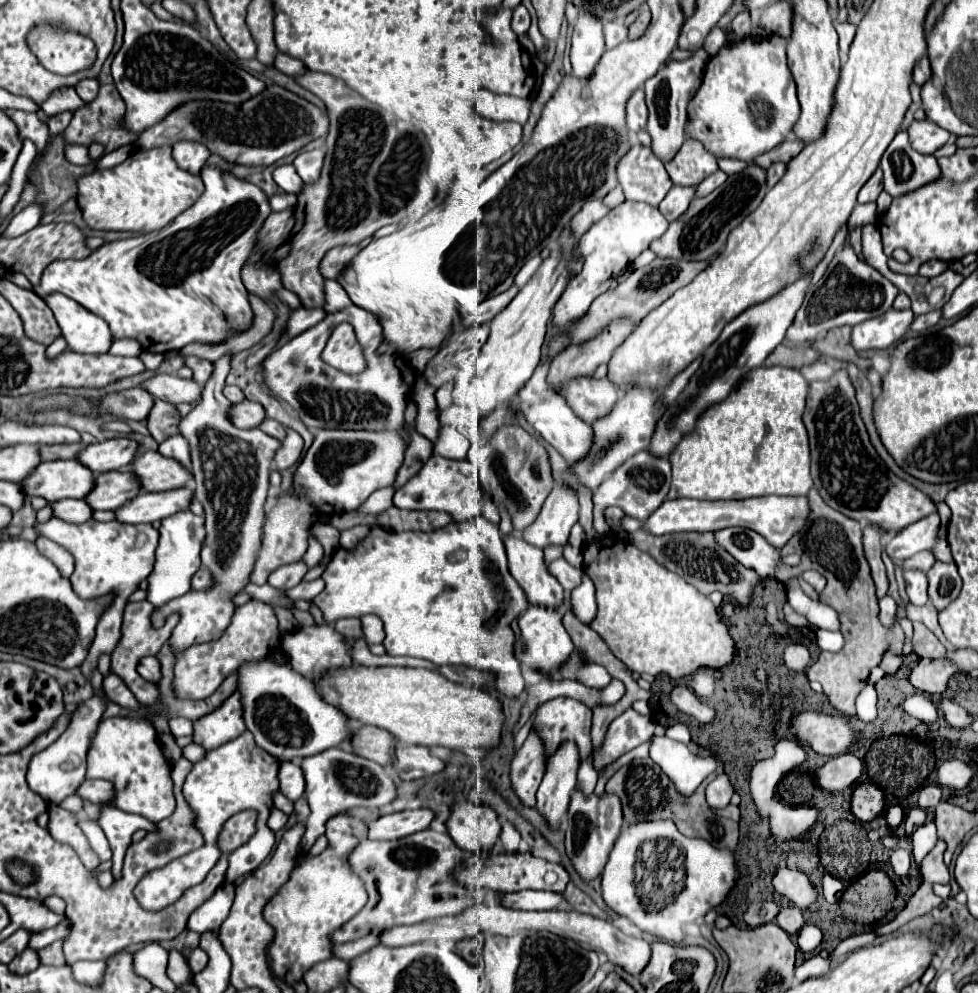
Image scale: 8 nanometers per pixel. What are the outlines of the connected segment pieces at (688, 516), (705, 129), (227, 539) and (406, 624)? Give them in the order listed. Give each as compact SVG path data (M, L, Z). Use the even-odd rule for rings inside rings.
M755 497L741 501L697 501L697 499L667 499L661 507L643 523L643 531L651 535L667 535L681 531L719 531L725 527L747 527L763 535L771 545L785 547L785 543L797 535L809 517L807 497Z
M767 35L761 41L753 37L745 37L739 43L721 47L719 53L715 53L709 59L705 67L703 83L695 93L695 97L689 101L687 123L685 123L687 139L701 141L703 147L719 159L731 157L747 163L751 163L757 155L763 155L771 151L775 145L783 143L791 133L795 121L799 119L799 101L795 93L795 81L787 67L785 47L787 47L787 39L777 35Z
M223 357L215 363L215 371L203 387L203 399L199 401L199 405L195 405L195 409L179 421L179 435L189 441L191 473L197 483L195 499L205 509L207 537L201 549L201 563L213 573L217 585L203 593L191 591L159 607L177 611L181 615L169 639L177 651L183 651L193 643L213 641L221 637L223 629L229 625L235 611L231 597L249 583L257 549L261 545L265 521L263 503L267 499L269 487L269 465L279 447L279 441L265 435L261 429L241 431L231 425L231 403L221 393L227 373L229 357Z
M475 517L471 521L461 521L461 523L449 523L447 527L435 529L435 531L403 531L403 533L395 533L395 531L387 531L383 527L373 527L373 525L357 525L351 527L347 531L341 531L341 541L337 551L333 553L331 563L327 565L327 569L323 571L323 581L325 581L325 589L323 593L317 595L317 607L323 611L327 623L335 623L337 619L343 617L365 617L365 615L377 615L383 621L385 627L385 649L389 655L409 655L409 657L421 657L421 659L429 659L435 665L469 665L481 671L493 671L497 673L497 689L509 697L517 697L523 689L525 689L525 681L521 677L521 665L517 665L517 659L513 659L513 641L515 641L515 633L511 629L513 621L521 617L521 613L529 607L529 601L525 601L525 591L517 585L517 581L513 579L513 575L507 569L507 557L505 557L505 547L499 535L499 525L487 521L485 517Z

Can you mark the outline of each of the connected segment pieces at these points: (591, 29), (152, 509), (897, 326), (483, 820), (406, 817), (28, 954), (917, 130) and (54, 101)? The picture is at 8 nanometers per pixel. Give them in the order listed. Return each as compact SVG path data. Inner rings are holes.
M581 11L573 29L573 43L571 43L573 75L589 77L603 53L605 53L605 41L601 21Z
M179 487L163 493L143 491L133 501L117 509L115 515L117 515L117 521L123 521L123 523L133 523L133 525L155 523L155 521L163 521L173 513L189 511L191 501L193 501L193 491L187 487Z
M889 309L881 317L875 317L861 325L855 325L849 343L855 351L887 349L907 333L911 321L913 321L911 309L905 309L905 311Z
M457 801L447 819L447 833L461 849L483 853L497 843L501 823L489 805Z
M427 807L383 815L369 823L369 839L401 839L421 829L427 829L433 819L435 813Z
M27 947L27 949L23 949L7 966L11 973L25 975L39 967L39 955L37 955L37 951L33 951L31 947Z
M913 121L909 125L909 143L919 153L935 153L939 147L943 147L949 141L949 131L941 129L933 121Z
M61 87L51 93L51 97L41 105L41 109L45 111L45 115L57 115L57 113L65 113L65 111L77 111L83 105L85 105L85 101L81 101L81 97L77 97L73 87Z

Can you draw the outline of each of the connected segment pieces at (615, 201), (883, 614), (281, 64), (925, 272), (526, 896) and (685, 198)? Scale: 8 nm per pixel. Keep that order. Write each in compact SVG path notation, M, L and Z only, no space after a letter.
M620 187L612 189L611 192L608 193L603 199L604 204L607 205L610 209L615 209L615 207L617 207L617 205L621 205L623 201L626 200Z
M891 596L883 597L879 600L879 621L885 625L885 627L891 627L895 625L897 619L895 619L895 612L897 609L897 603Z
M283 53L277 55L277 59L275 59L275 67L277 67L279 71L283 71L285 75L291 75L291 77L299 77L301 73L307 71L305 65L303 65L299 59L293 59L293 57L283 55Z
M927 261L925 265L921 265L921 269L919 269L919 275L923 275L923 277L937 277L937 275L941 275L945 269L949 269L949 265L945 263L945 261Z
M517 891L517 893L505 893L503 905L511 909L557 909L557 905L563 905L567 899L563 893L549 893L549 891Z
M673 185L671 191L667 193L667 197L659 203L659 209L669 221L675 221L677 217L681 217L681 213L685 213L685 209L689 207L693 195L695 195L693 187Z

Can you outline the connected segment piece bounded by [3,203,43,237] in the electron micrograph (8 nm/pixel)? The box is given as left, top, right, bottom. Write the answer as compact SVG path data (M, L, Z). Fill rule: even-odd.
M33 203L33 205L29 205L29 207L25 207L19 215L15 215L15 217L9 221L3 237L17 237L17 235L21 235L21 233L27 233L27 231L33 229L35 225L39 225L41 215L43 215L43 205L41 205L41 203Z

